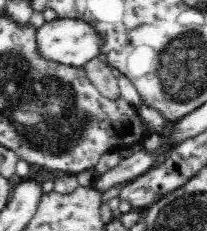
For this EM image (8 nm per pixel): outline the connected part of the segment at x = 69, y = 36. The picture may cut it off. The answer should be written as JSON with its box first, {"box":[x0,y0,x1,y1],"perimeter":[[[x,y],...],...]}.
{"box":[35,18,99,68],"perimeter":[[[56,18],[35,29],[36,51],[49,64],[81,68],[99,55],[98,36],[86,22]]]}

